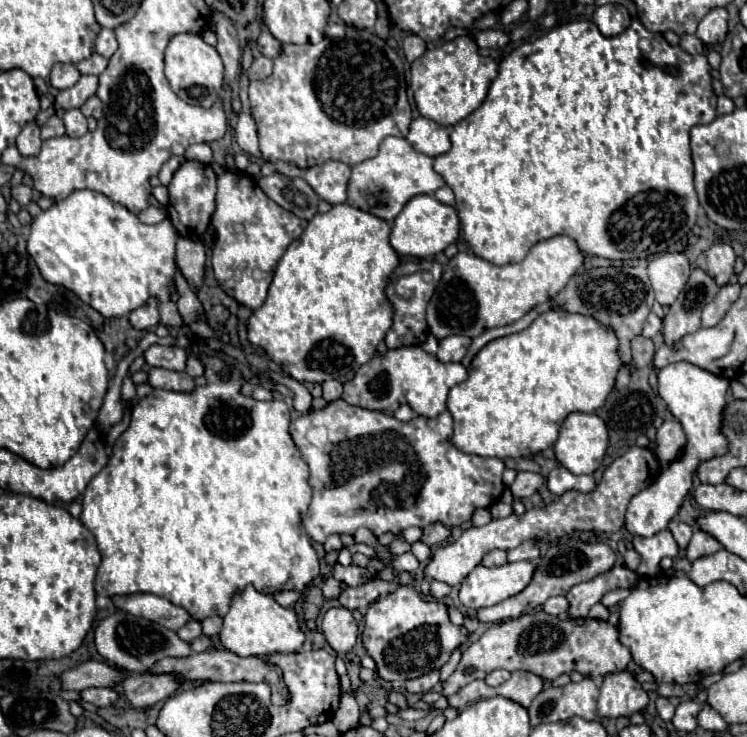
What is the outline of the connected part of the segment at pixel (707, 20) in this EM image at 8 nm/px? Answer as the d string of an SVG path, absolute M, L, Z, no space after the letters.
M724 7L712 9L698 25L696 37L702 39L706 45L718 45L724 41L728 33L728 13Z

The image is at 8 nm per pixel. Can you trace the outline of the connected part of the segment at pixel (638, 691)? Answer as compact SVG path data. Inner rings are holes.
M618 671L604 677L598 697L600 717L630 717L648 705L648 695L630 671Z

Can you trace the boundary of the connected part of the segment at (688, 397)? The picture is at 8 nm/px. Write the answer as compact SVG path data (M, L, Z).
M684 361L676 365L666 365L658 371L658 393L666 401L670 413L682 423L686 433L686 447L678 459L674 459L658 479L636 497L632 497L626 513L626 531L630 535L652 537L658 531L666 529L668 523L678 515L678 509L692 489L692 481L696 469L702 461L712 457L720 457L728 453L728 439L722 433L722 411L726 407L726 394L729 388L729 379L716 377L696 365L688 365Z

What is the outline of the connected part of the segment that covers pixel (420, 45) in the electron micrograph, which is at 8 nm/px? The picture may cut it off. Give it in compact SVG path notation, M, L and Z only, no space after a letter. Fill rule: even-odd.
M406 35L402 49L404 49L404 55L406 55L408 63L412 63L412 61L416 61L418 57L422 57L426 53L426 43L416 35Z

